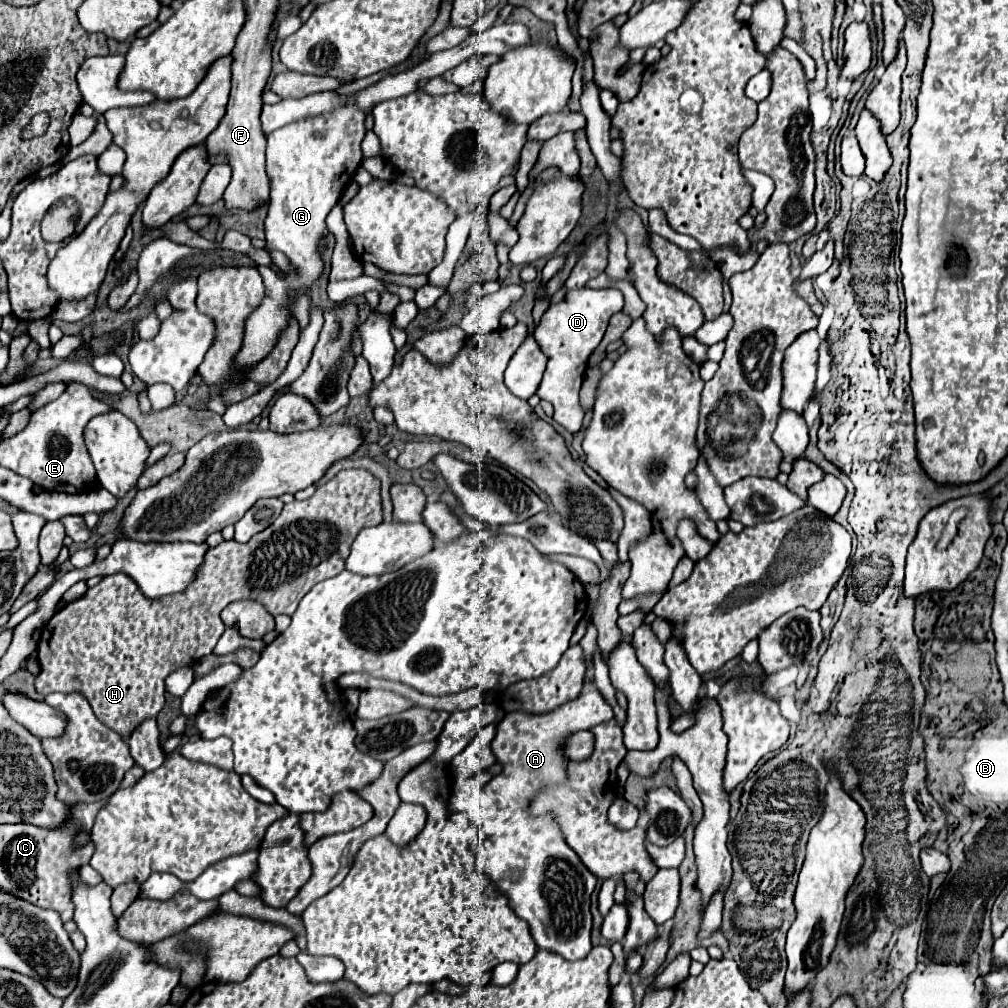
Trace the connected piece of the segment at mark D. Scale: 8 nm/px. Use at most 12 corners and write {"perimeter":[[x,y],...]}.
{"perimeter":[[619,289],[567,291],[533,337],[547,355],[537,395],[577,433],[587,359]]}

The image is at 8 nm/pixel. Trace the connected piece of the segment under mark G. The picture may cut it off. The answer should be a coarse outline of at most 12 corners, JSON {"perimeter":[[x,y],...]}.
{"perimeter":[[365,113],[269,133],[267,247],[293,271],[245,319],[243,383],[321,277],[325,219],[361,165]]}

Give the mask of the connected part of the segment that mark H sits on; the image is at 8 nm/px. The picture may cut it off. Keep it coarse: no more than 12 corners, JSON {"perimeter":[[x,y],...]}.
{"perimeter":[[339,471],[183,593],[103,577],[37,643],[43,697],[85,695],[127,739],[239,599],[293,615],[383,521]]}

